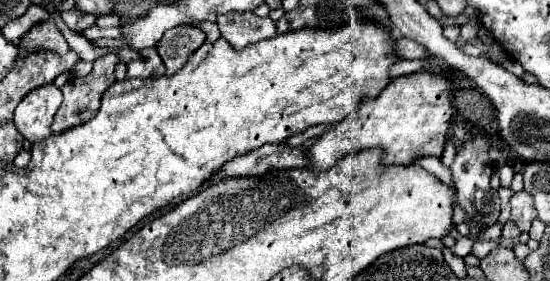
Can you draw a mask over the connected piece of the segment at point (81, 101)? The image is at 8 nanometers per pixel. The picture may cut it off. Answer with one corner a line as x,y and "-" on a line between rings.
105,54
93,62
91,74
87,74
85,78
67,80
67,84
61,88
63,104
51,124
53,132
63,132
67,128
81,124
83,112
85,116
93,116
97,112
103,92
115,82
113,70
117,64
117,54

